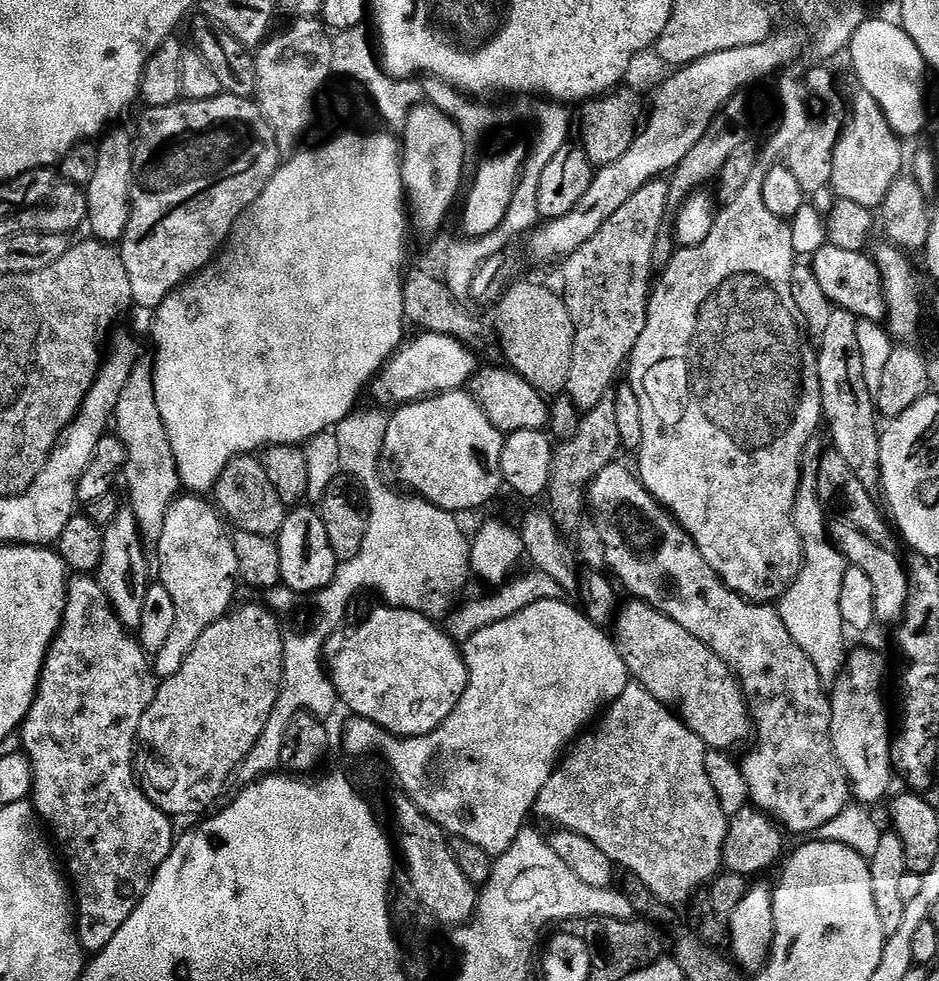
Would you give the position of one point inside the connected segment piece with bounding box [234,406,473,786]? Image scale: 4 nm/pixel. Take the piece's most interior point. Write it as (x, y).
(416, 556)

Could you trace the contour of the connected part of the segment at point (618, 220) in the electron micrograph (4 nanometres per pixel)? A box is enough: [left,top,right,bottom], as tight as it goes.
[560,178,669,413]

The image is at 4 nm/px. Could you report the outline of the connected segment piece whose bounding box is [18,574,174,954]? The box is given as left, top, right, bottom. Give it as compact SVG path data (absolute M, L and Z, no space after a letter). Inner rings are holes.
M92 574L73 575L68 581L68 593L64 595L64 613L60 628L52 639L52 645L44 659L44 669L40 671L40 685L36 687L36 697L32 699L32 705L19 729L18 737L20 736L21 742L24 743L22 745L24 755L32 763L32 794L30 797L32 806L36 809L37 817L46 825L47 831L49 833L52 831L56 835L57 845L55 844L55 847L58 852L58 847L60 847L59 855L62 857L62 864L66 869L71 891L74 893L74 915L78 921L76 936L80 940L80 947L88 954L100 952L110 942L110 938L114 938L114 934L122 930L126 918L130 918L130 914L134 914L134 910L142 902L146 890L156 876L156 870L162 866L162 862L166 862L174 843L173 817L158 810L158 806L154 806L146 798L144 791L140 789L134 767L136 735L150 702L156 697L157 687L158 680L154 675L149 653L140 647L139 639L116 617L116 612L113 611L112 604L106 598L99 579Z

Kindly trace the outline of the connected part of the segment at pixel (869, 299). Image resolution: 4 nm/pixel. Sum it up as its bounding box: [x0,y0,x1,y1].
[810,243,888,321]

